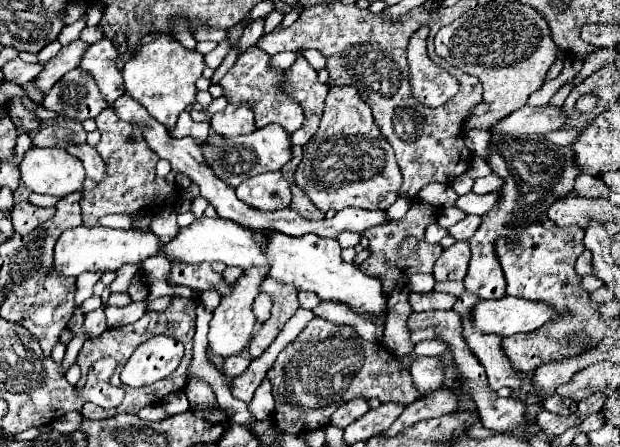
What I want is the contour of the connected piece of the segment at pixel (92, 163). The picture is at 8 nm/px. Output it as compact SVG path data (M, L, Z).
M81 144L81 146L73 146L69 148L69 152L73 152L85 166L87 178L91 178L95 184L103 182L103 178L107 178L107 168L103 164L103 158L97 154L97 150L89 144Z

